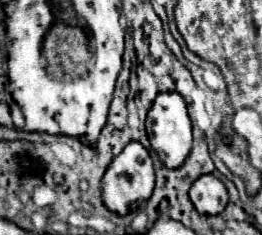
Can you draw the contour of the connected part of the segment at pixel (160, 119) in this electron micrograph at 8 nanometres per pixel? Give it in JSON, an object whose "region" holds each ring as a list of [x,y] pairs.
{"region":[[[160,93],[156,97],[152,109],[148,111],[146,131],[148,131],[150,145],[158,153],[162,163],[168,169],[180,167],[184,163],[184,159],[188,157],[190,149],[192,149],[192,125],[190,125],[190,117],[188,117],[186,103],[184,103],[182,95],[178,95],[178,93]]]}

